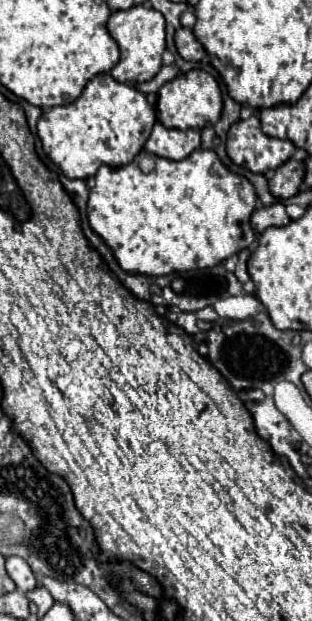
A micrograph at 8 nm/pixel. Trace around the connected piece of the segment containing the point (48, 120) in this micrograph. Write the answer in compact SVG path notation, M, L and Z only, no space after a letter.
M101 73L87 83L73 103L43 109L37 135L45 155L69 179L89 179L101 165L119 167L131 163L149 139L155 119L155 109L149 105L145 93L115 81L109 73Z

